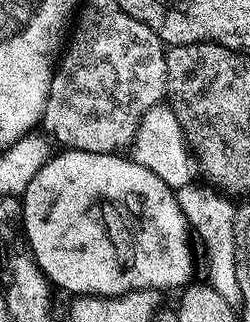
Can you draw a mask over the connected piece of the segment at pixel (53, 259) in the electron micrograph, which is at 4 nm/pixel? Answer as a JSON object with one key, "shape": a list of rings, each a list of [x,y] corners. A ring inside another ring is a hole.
{"shape":[[[67,148],[61,149],[59,152],[53,153],[52,157],[48,159],[48,163],[40,169],[38,176],[34,176],[34,180],[30,180],[30,184],[26,188],[26,192],[22,196],[24,204],[24,237],[26,239],[27,249],[30,251],[36,263],[40,265],[41,271],[45,273],[49,281],[58,289],[69,290],[72,296],[95,296],[97,298],[117,298],[120,294],[125,294],[131,290],[158,290],[161,292],[167,291],[167,286],[177,286],[183,288],[193,281],[192,278],[192,242],[188,239],[190,237],[190,227],[188,225],[187,217],[183,215],[182,208],[179,207],[176,199],[176,191],[172,187],[166,185],[158,176],[154,176],[154,172],[150,172],[150,168],[142,168],[142,164],[133,162],[131,157],[121,156],[119,153],[113,152],[111,154],[99,154],[98,152],[86,152],[85,150],[69,150]]]}

